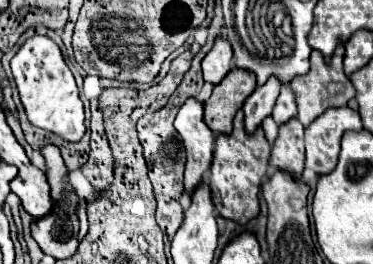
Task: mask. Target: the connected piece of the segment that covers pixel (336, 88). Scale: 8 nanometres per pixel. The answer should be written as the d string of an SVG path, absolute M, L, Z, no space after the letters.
M338 46L330 64L324 62L324 56L314 50L310 54L310 70L304 74L304 76L296 76L292 80L292 86L294 86L294 94L296 94L296 102L298 102L298 118L304 126L310 126L312 120L316 120L318 116L322 116L328 108L340 108L340 106L346 106L356 90L352 86L352 82L346 78L344 74L344 68L342 68L342 58L344 58L344 46Z

